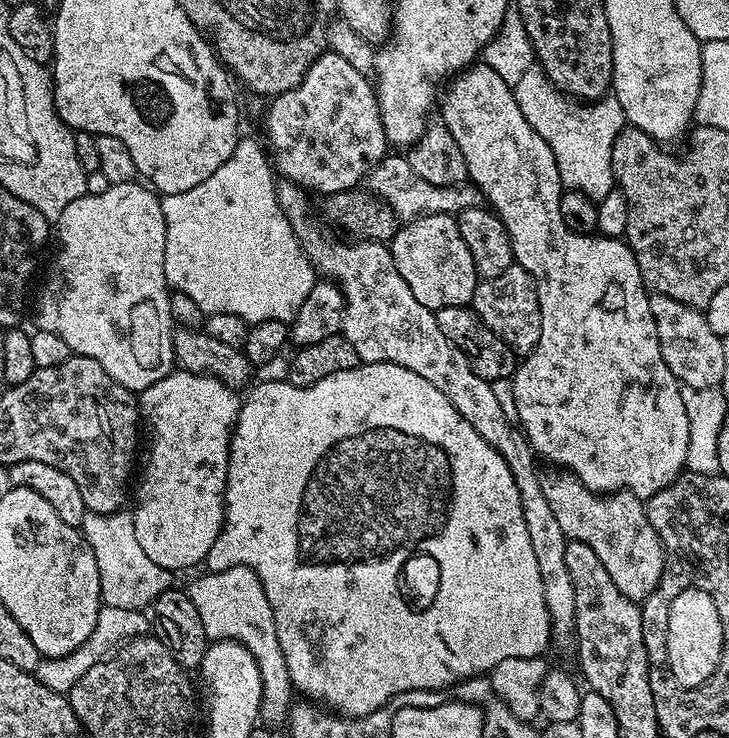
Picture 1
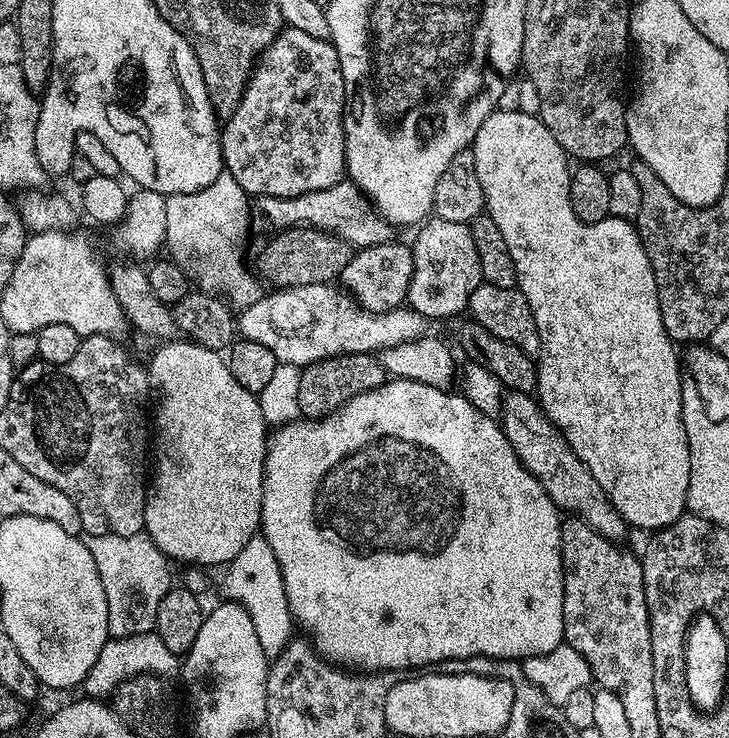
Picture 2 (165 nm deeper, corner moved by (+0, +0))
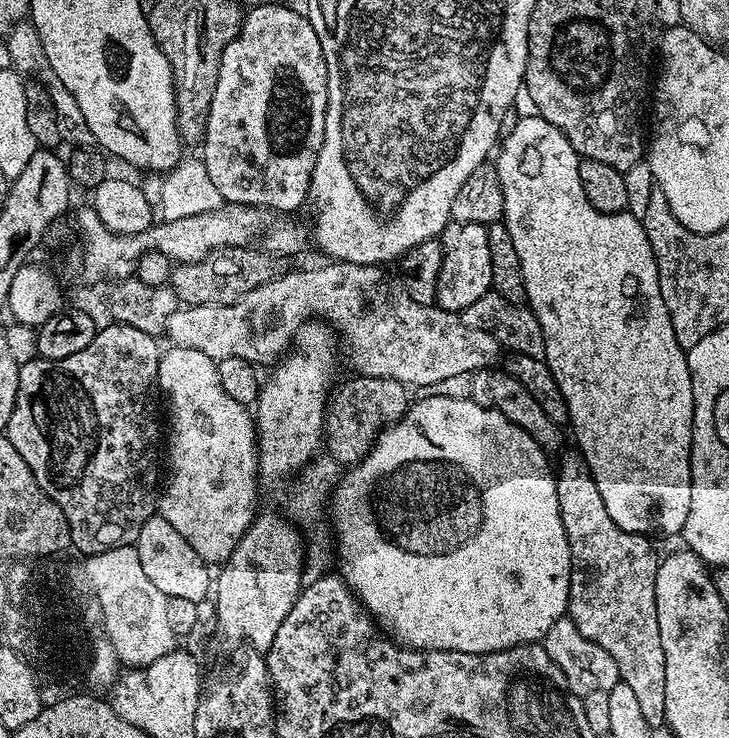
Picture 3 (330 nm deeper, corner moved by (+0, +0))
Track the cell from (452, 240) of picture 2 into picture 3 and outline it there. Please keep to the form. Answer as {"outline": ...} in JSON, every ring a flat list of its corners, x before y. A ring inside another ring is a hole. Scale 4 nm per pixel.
{"outline":[[449,222,438,239,442,246,442,270,438,274,435,307,459,314,466,310,466,306,478,302,482,294,492,291,488,225]]}

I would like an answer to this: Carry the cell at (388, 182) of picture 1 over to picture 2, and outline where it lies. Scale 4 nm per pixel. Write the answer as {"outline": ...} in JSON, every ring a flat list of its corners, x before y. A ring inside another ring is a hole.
{"outline":[[345,178,326,190,310,190,310,194,298,194,294,198,259,197,260,212,273,224,273,229,317,228,331,236,342,238,353,249,369,248,393,239,394,228,379,212,370,207,357,184]]}

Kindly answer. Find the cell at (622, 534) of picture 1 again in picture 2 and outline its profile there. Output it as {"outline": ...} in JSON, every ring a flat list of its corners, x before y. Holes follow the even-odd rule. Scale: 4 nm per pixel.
{"outline":[[505,391,504,401,498,423,504,429,504,437,510,442,514,454,518,454,520,464,546,490,546,494,556,503,561,513,577,516,584,520,598,534,608,540,623,541,623,536,630,532,630,526,618,514,618,510,608,500,608,495,598,486,594,474,586,470,582,458,574,454,574,450,566,442,566,438,550,422,550,418,540,408,540,402,535,395,526,392]]}

